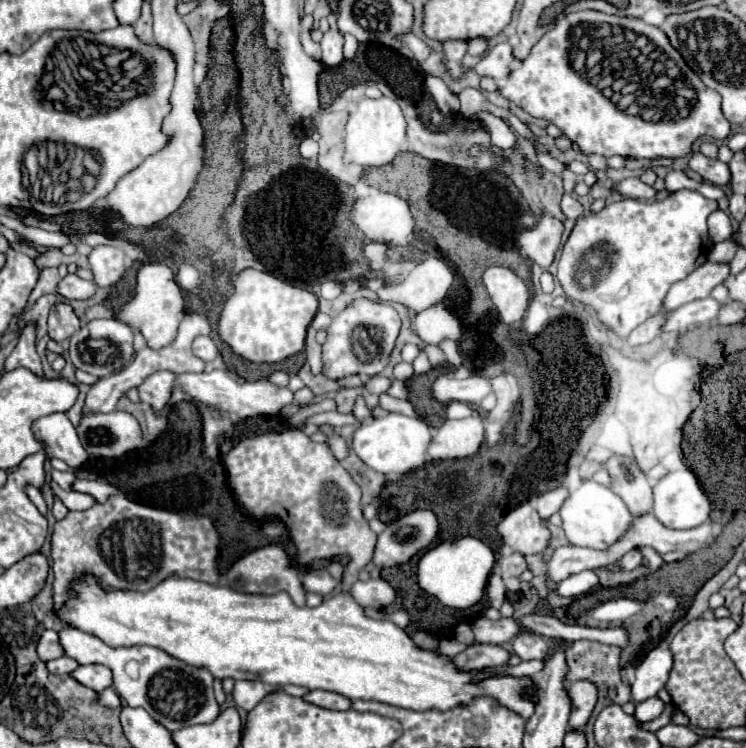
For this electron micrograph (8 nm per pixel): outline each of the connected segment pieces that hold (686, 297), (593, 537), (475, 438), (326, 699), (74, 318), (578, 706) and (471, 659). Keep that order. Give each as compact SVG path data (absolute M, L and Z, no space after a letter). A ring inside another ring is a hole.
M706 261L696 271L692 271L686 279L674 283L664 299L664 311L674 311L676 307L710 297L712 289L730 275L730 263L710 263Z
M584 481L576 491L570 493L566 503L560 509L562 521L564 521L564 531L566 537L572 545L578 547L588 547L588 549L604 549L616 543L628 527L632 527L634 515L628 511L626 503L608 487L594 483L594 481Z
M472 415L458 421L446 421L430 443L430 459L464 459L478 453L484 443L486 419L482 415Z
M310 691L308 695L304 695L304 701L314 703L318 707L326 707L326 709L340 709L346 711L352 707L352 701L344 695L332 693L332 691Z
M66 301L54 303L48 317L48 335L60 343L64 339L70 339L72 333L76 333L78 329L80 329L80 317L76 315L76 311Z
M588 679L576 681L576 683L568 683L568 693L570 693L570 699L572 699L570 727L582 729L588 723L596 703L598 703L596 685L592 681L588 681Z
M472 643L454 657L454 663L462 669L484 669L484 667L508 665L508 659L510 659L510 653L500 645Z

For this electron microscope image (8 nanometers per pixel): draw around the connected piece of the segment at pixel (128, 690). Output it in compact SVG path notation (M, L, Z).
M64 627L58 631L58 635L68 657L76 659L80 665L102 663L110 667L118 695L130 707L144 707L158 723L170 731L180 731L198 723L212 723L220 715L220 705L216 703L212 691L214 677L210 671L204 671L204 667L188 667L188 663L180 663L180 659L174 659L156 647L114 649L108 647L102 639L72 627Z

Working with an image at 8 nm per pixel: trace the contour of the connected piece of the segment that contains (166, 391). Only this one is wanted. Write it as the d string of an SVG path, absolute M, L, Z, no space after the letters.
M158 371L154 375L150 375L140 387L140 401L150 405L154 409L156 415L160 415L160 411L166 407L166 403L170 401L172 395L172 383L176 383L176 375L172 371Z

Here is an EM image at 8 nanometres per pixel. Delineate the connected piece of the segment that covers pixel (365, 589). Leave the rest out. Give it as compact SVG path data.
M382 577L370 581L356 581L350 593L362 607L374 607L374 609L386 609L396 599L394 587Z

